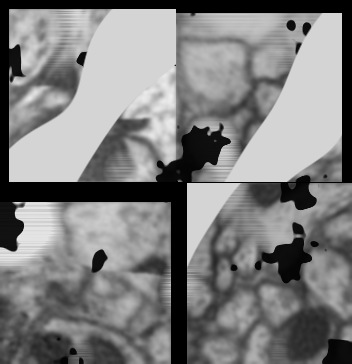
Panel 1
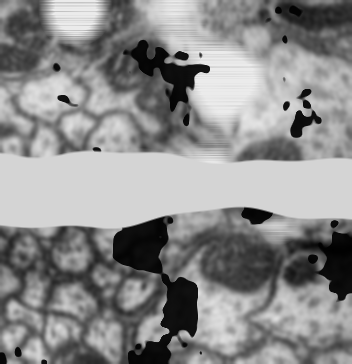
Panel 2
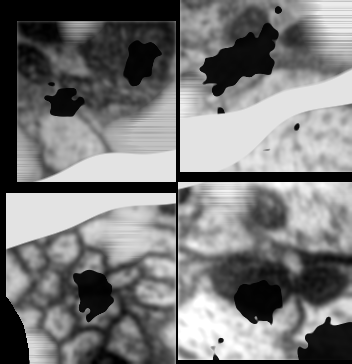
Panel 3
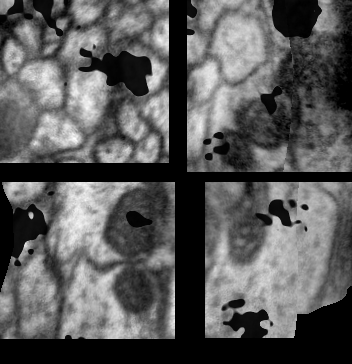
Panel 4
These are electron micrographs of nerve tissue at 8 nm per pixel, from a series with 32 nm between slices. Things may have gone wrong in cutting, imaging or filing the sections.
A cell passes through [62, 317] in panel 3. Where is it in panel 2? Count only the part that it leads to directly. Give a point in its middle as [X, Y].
[38, 283]

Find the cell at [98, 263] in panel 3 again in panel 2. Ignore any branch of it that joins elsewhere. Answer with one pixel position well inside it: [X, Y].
[73, 255]

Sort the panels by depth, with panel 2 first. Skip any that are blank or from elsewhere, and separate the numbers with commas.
2, 4, 1, 3

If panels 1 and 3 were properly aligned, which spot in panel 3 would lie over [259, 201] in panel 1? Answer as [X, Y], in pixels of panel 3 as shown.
[215, 276]

